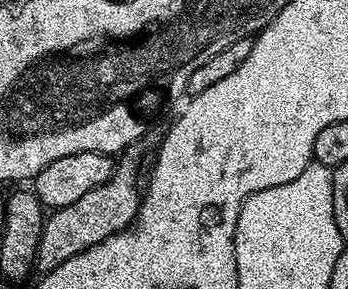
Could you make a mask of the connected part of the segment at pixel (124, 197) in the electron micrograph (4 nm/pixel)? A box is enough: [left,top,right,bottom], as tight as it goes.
[36,156,142,271]

